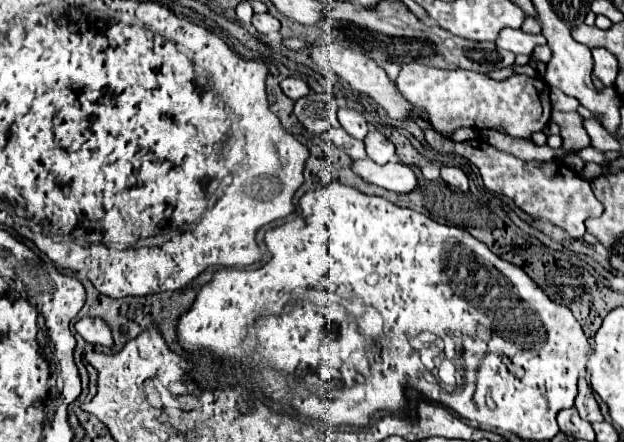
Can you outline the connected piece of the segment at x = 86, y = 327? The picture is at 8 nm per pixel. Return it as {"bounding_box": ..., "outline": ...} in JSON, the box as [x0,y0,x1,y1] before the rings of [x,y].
{"bounding_box":[76,318,112,346],"outline":[[[82,318],[76,322],[76,332],[88,342],[88,344],[98,344],[98,346],[112,346],[112,334],[110,328],[104,320],[100,318]]]}

